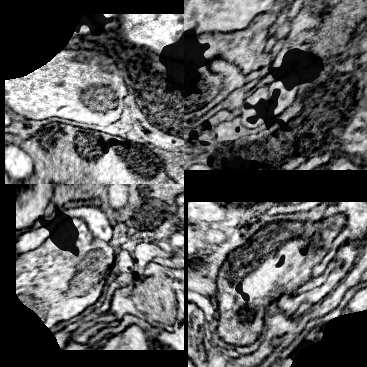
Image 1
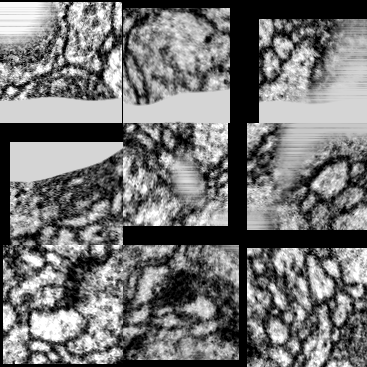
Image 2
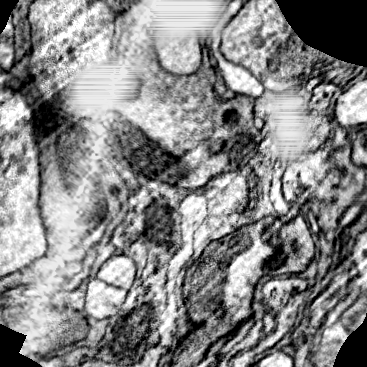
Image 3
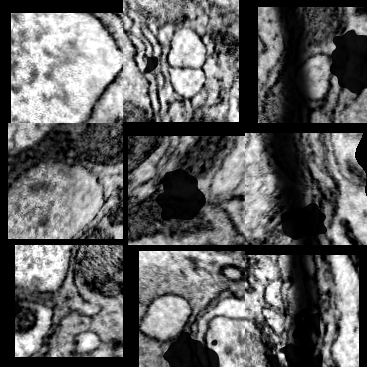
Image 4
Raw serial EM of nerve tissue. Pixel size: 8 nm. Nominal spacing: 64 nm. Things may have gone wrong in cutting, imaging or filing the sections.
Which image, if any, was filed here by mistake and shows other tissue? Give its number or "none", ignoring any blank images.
2

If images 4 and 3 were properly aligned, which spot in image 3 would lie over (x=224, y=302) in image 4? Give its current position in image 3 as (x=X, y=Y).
(x=229, y=77)

